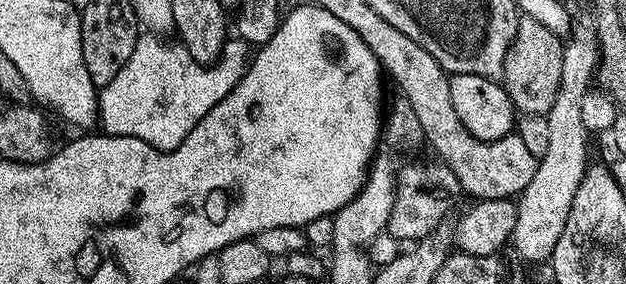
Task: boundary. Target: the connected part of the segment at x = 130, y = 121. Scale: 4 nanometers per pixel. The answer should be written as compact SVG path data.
M156 35L137 36L134 51L130 59L126 59L122 71L118 71L118 75L114 75L114 79L110 79L110 83L106 83L99 90L99 128L104 128L101 130L109 137L142 139L155 149L178 147L182 139L186 139L186 135L190 135L190 131L198 127L201 119L218 103L222 103L222 99L230 95L230 91L234 91L234 87L248 69L250 60L248 51L250 45L244 40L228 39L225 40L224 50L221 51L218 60L212 65L203 65L194 59L194 55L190 55L190 51L186 51L184 45L179 43L171 45L168 39L161 39Z

